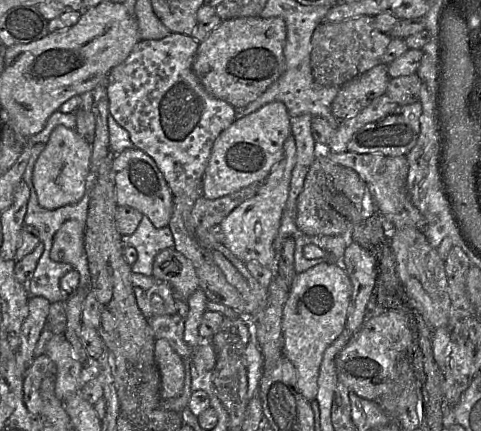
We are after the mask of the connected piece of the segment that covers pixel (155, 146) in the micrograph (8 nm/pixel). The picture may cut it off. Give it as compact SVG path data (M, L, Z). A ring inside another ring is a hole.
M171 33L159 40L139 40L128 57L119 65L115 66L107 76L106 90L109 102L109 113L116 122L123 127L130 136L135 148L138 148L153 158L157 167L163 174L173 196L190 194L191 191L201 189L206 167L211 155L214 141L219 134L228 128L235 120L235 108L224 100L211 96L202 86L195 75L192 64L198 48L197 42L191 35Z

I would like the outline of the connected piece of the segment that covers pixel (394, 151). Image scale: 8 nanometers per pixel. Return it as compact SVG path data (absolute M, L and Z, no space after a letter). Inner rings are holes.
M421 101L400 105L386 117L368 123L358 129L347 145L348 152L382 154L384 156L406 156L415 146L420 133Z

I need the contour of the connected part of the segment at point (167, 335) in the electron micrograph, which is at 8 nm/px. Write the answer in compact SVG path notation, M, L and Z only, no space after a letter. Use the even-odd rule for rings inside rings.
M178 313L156 316L148 320L153 336L165 339L181 358L191 358L196 346L190 346L183 340L185 318Z

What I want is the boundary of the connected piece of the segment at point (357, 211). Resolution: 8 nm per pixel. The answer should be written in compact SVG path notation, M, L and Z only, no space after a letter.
M318 154L297 198L296 225L301 234L349 236L354 226L376 211L367 211L368 186L351 168Z

